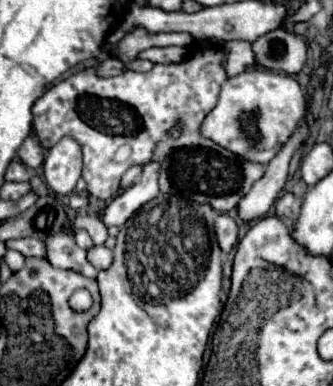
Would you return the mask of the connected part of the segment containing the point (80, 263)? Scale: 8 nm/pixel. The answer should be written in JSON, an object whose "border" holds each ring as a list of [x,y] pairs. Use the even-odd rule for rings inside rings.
{"border":[[[56,233],[56,235],[50,235],[44,243],[46,243],[46,251],[48,251],[48,261],[54,267],[70,269],[84,277],[98,275],[98,271],[86,259],[86,251],[76,245],[74,237],[70,237],[66,233]]]}

